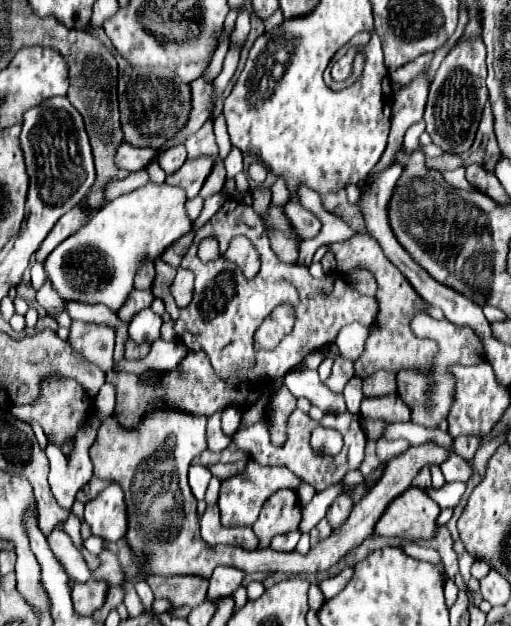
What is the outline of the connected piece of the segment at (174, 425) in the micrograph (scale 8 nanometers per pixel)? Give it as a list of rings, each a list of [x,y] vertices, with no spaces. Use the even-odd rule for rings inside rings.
[[[161,410],[151,412],[145,416],[139,428],[123,430],[115,422],[115,418],[105,418],[99,426],[97,440],[91,446],[89,454],[95,464],[95,476],[101,480],[117,482],[125,492],[127,514],[129,514],[129,532],[127,540],[131,548],[145,558],[147,568],[159,576],[175,576],[175,574],[191,574],[211,578],[217,566],[233,566],[243,572],[283,572],[291,574],[317,574],[329,570],[337,564],[351,548],[359,546],[365,538],[373,534],[375,522],[381,518],[389,502],[393,502],[399,494],[403,494],[411,480],[421,472],[423,466],[441,466],[449,452],[471,460],[481,446],[481,440],[475,436],[459,436],[453,440],[451,448],[443,448],[437,444],[421,444],[407,448],[407,452],[395,456],[395,460],[387,462],[383,478],[377,486],[361,498],[359,504],[353,506],[353,512],[345,520],[339,530],[333,530],[325,540],[315,544],[309,554],[293,552],[273,552],[273,550],[253,550],[247,552],[239,546],[215,546],[211,548],[199,536],[199,514],[197,514],[197,500],[191,494],[187,484],[187,468],[191,466],[193,458],[197,458],[207,448],[205,436],[205,418],[197,418],[179,410]]]

